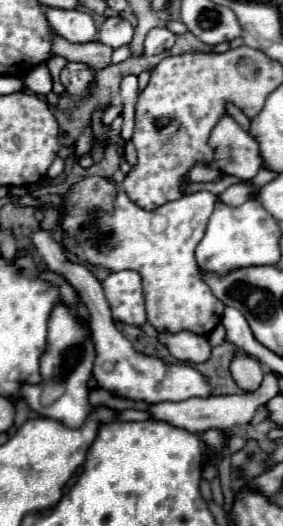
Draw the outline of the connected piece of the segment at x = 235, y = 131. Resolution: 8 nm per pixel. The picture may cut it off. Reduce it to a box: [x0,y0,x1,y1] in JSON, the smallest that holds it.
[210,116,264,180]

